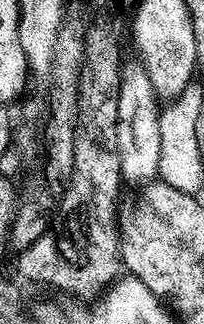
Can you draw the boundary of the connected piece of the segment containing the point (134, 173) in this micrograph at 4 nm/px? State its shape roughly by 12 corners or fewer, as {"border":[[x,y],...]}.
{"border":[[141,65],[123,69],[122,177],[145,184],[160,164],[160,102]]}

